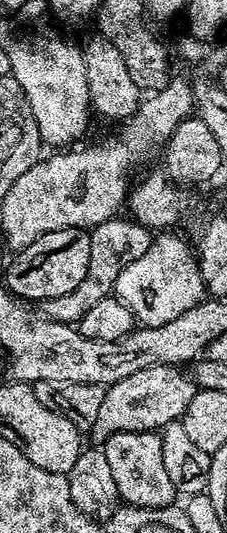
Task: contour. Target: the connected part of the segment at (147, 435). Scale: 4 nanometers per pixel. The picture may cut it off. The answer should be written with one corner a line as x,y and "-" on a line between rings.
116,432
103,441
103,451
115,477
121,500
131,508
167,508
178,492
163,464
163,442
157,432

